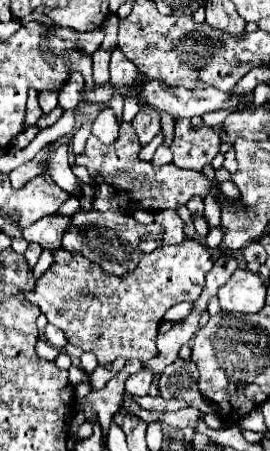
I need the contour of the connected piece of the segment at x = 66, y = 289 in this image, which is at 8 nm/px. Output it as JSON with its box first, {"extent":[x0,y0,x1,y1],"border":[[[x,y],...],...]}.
{"extent":[28,239,212,367],"border":[[[200,239],[156,247],[152,253],[142,255],[136,269],[124,277],[110,275],[80,251],[72,251],[70,263],[54,263],[36,279],[28,299],[38,303],[48,321],[60,327],[72,345],[94,353],[102,367],[112,365],[116,357],[148,361],[158,355],[156,335],[164,313],[180,301],[196,301],[210,269],[212,255]]]}

